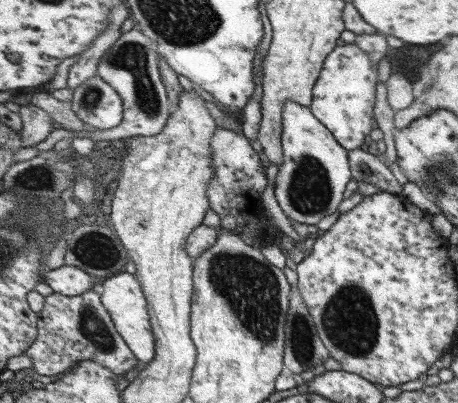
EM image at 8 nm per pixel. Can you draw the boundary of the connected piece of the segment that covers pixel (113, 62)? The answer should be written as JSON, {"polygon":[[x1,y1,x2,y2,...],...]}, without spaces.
{"polygon":[[133,28,131,31,125,32,123,37,110,49,110,52,101,59,98,69,98,75,114,85,115,89,118,89,118,92,122,94,126,105,124,122,115,129,96,128,91,132,87,130,77,133,70,129,55,129,47,141,42,141,34,147,39,154,55,150,55,144,63,138,70,140,90,138,94,142,99,142,125,140,139,136,153,137,163,133,167,122,172,118,173,104,169,99,167,87,163,83,163,75,159,69,160,53,158,49,159,44,142,30,138,31]]}

